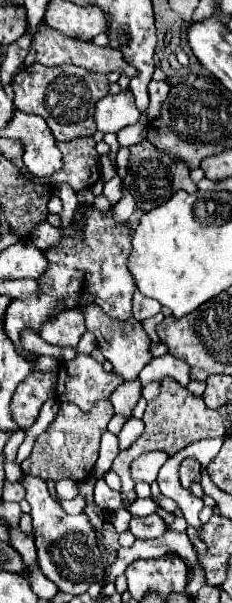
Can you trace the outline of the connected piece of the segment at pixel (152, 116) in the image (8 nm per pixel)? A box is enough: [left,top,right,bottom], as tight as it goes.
[145,80,170,121]

